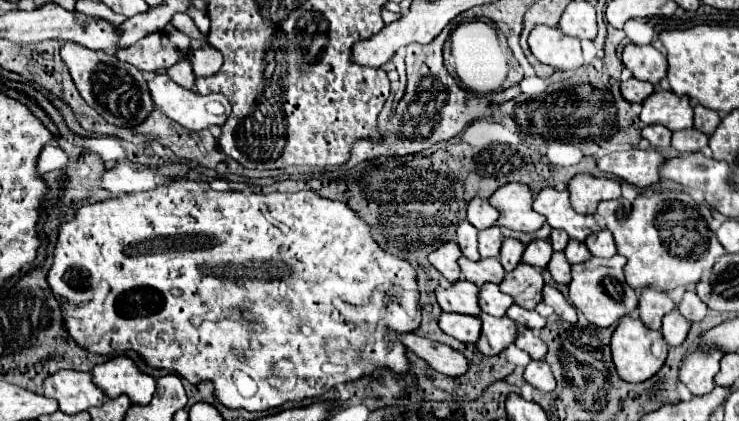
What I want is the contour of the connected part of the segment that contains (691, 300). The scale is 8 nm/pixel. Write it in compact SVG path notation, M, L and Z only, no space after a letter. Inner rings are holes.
M686 290L686 294L684 294L678 310L680 310L680 314L684 314L686 320L694 322L694 320L702 320L706 316L708 306L696 296L694 290Z

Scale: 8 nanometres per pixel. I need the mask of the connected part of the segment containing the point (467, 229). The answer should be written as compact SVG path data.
M460 220L458 228L456 228L456 242L462 250L462 254L470 260L480 260L478 254L478 240L476 240L478 230L468 222L468 220Z

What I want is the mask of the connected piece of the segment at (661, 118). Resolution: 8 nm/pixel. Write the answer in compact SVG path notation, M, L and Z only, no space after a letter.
M654 92L644 100L640 120L644 124L662 124L670 130L692 128L692 102L688 96L678 96L674 92Z

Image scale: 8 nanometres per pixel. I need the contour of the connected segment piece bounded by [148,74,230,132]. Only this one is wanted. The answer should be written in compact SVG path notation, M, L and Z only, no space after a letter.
M154 74L152 80L148 80L148 90L150 96L154 100L154 104L174 122L182 124L184 128L192 130L192 132L200 132L204 128L208 128L210 124L222 126L230 114L230 102L222 96L222 94L210 94L210 96L202 96L196 94L192 90L186 90L182 86L178 86L176 82L170 80L168 74Z

